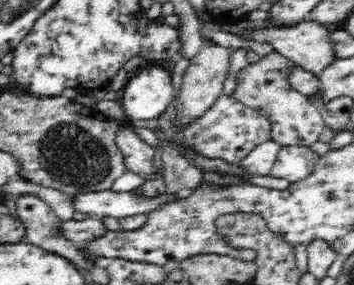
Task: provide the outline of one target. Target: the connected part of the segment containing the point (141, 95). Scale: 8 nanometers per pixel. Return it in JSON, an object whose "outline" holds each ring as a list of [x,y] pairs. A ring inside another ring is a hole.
{"outline":[[[149,62],[128,79],[121,89],[119,102],[131,120],[153,120],[173,101],[171,70],[157,62]]]}

